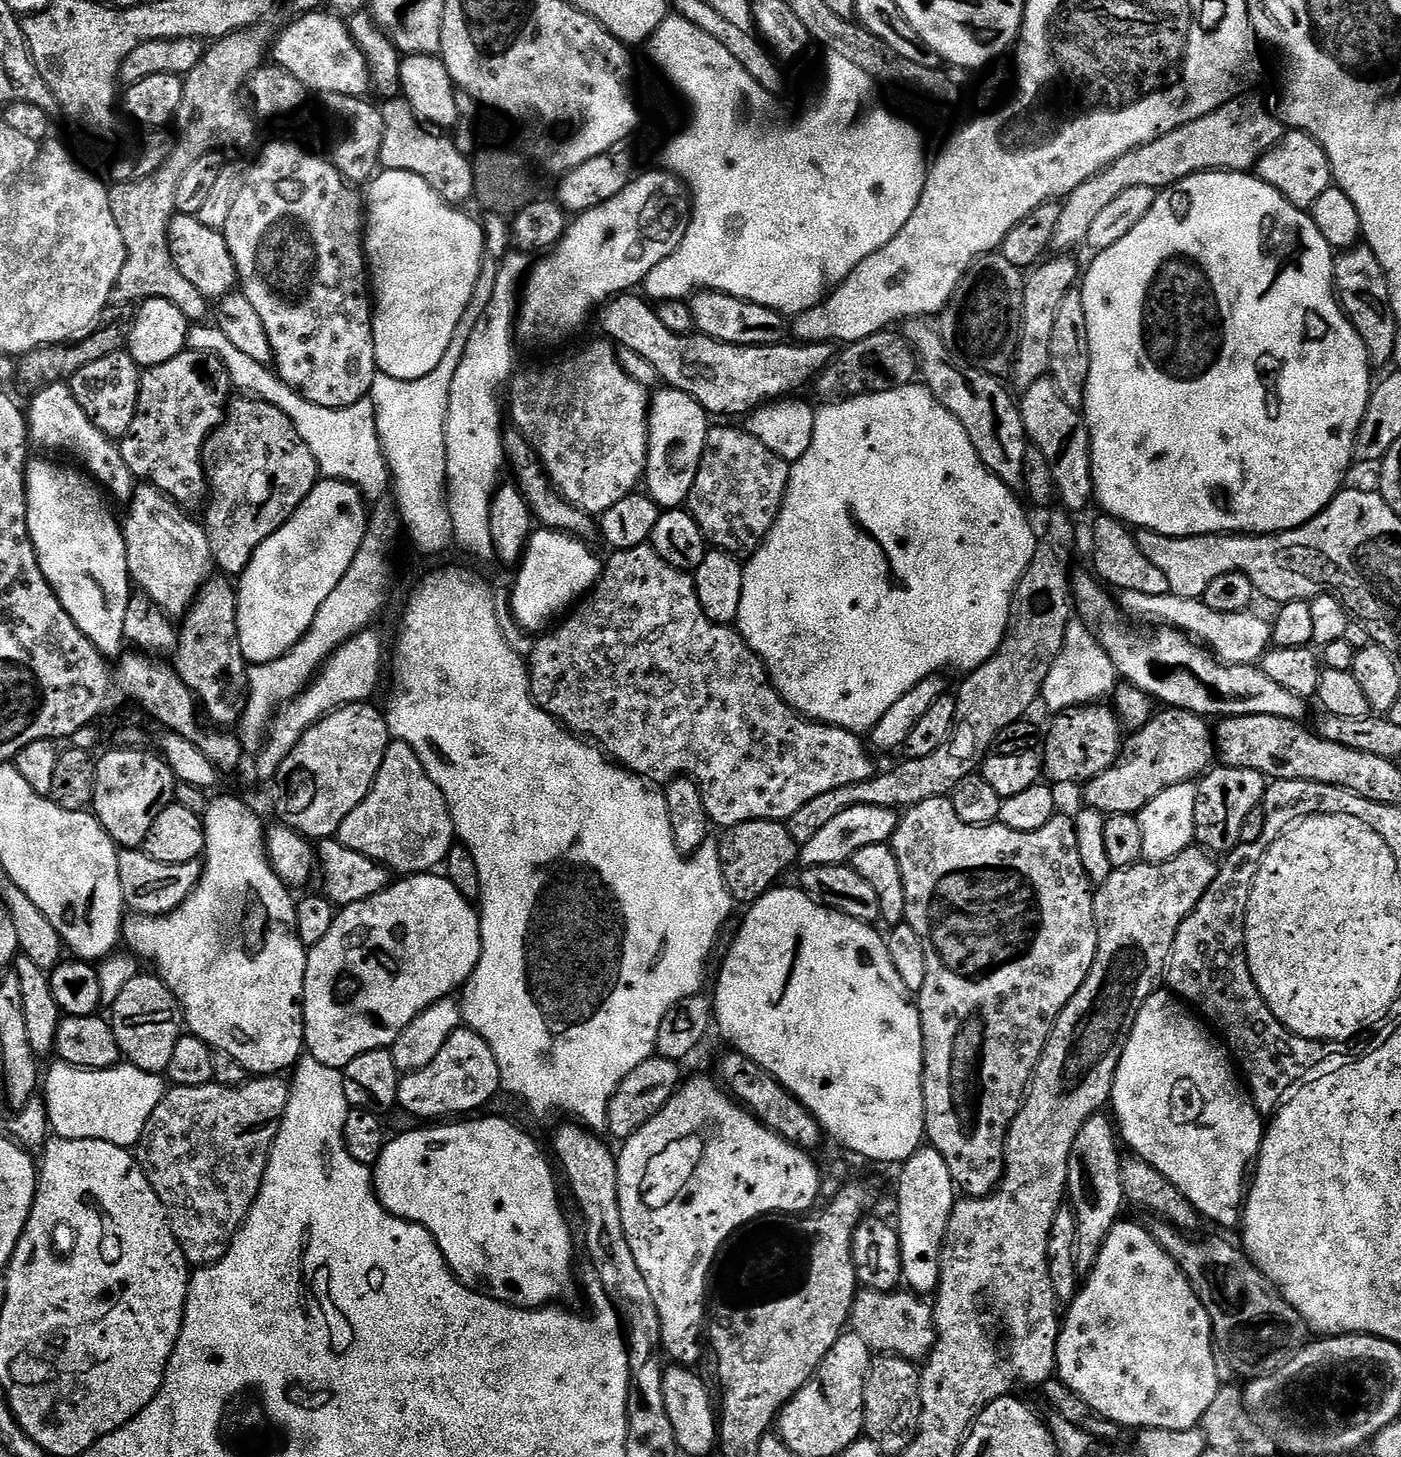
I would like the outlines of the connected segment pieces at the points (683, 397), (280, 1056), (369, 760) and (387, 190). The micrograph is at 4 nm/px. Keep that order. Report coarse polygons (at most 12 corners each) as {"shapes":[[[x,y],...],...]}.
{"shapes":[[[651,393],[646,492],[688,503],[710,416],[690,394]],[[209,799],[196,888],[124,917],[187,1031],[253,1077],[304,1042],[308,953],[266,824]],[[375,703],[310,726],[276,772],[279,823],[335,837],[390,743]],[[413,172],[367,188],[376,367],[426,378],[485,229]]]}

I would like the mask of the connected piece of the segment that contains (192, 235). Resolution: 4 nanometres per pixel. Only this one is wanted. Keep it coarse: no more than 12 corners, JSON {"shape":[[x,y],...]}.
{"shape":[[177,211],[170,258],[219,302],[238,284],[221,229]]}

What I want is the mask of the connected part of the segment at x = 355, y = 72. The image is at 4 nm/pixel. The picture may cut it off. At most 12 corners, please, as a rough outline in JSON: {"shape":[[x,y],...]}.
{"shape":[[303,13],[275,63],[309,93],[367,97],[368,60],[341,17]]}

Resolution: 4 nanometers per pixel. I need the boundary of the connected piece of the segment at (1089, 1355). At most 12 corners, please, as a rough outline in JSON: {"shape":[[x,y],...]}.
{"shape":[[1145,1225],[1110,1230],[1058,1378],[1125,1429],[1190,1430],[1210,1314]]}

